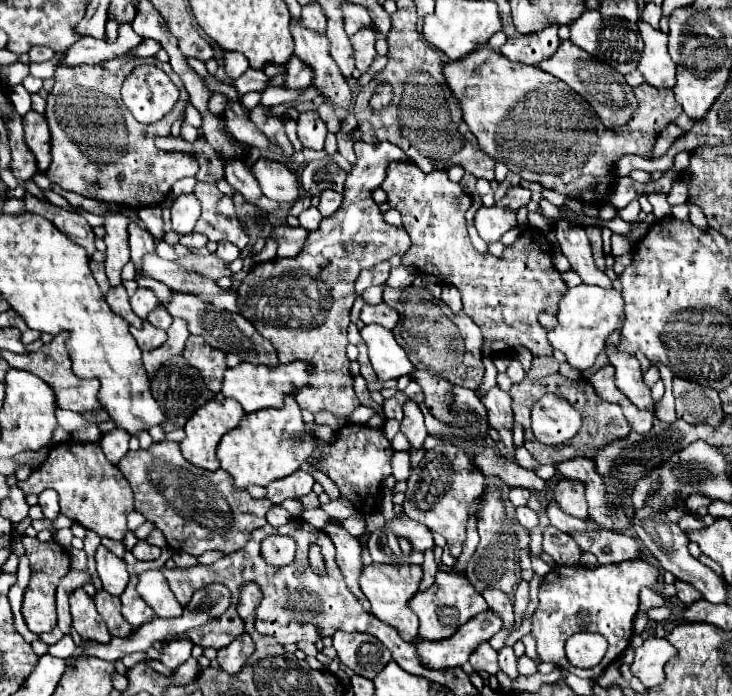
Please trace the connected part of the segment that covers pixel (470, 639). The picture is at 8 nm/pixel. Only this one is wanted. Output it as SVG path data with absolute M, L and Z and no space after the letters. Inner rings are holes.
M486 610L460 626L452 638L440 642L416 640L414 646L420 650L420 658L428 668L454 668L466 664L472 650L488 642L500 628L502 618L494 610Z

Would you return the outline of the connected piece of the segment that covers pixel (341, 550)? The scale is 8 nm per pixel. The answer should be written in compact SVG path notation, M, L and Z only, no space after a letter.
M328 520L324 532L332 538L334 546L336 546L336 562L348 582L348 588L360 598L360 602L364 602L364 608L370 612L368 608L368 600L364 598L360 586L358 586L358 578L362 572L362 560L360 560L360 542L358 538L350 536L348 530L338 522L338 520Z

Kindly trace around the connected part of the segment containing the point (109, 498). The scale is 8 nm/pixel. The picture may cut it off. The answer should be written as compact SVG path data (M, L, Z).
M62 442L52 446L46 462L36 468L28 480L18 482L18 486L24 494L40 494L46 488L54 488L60 496L62 514L94 530L98 536L122 540L128 532L126 516L134 510L132 488L118 466L104 456L98 442Z

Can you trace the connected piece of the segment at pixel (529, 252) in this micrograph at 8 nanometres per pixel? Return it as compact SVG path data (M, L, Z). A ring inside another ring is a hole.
M392 162L386 170L382 190L388 194L388 204L402 214L404 228L412 238L412 246L402 258L404 266L418 266L418 272L434 274L446 284L456 284L456 278L462 278L462 282L466 282L464 278L476 280L464 286L474 286L476 294L484 296L486 302L484 314L472 314L472 320L482 330L492 330L492 336L484 336L487 357L498 352L510 352L516 346L528 348L534 356L552 354L554 348L546 338L546 330L538 324L538 314L556 312L568 286L552 264L550 242L544 232L526 228L514 246L508 246L500 258L490 254L482 256L472 248L466 232L464 214L472 200L460 184L448 180L444 170L424 174L412 162ZM488 302L496 306L492 308Z

